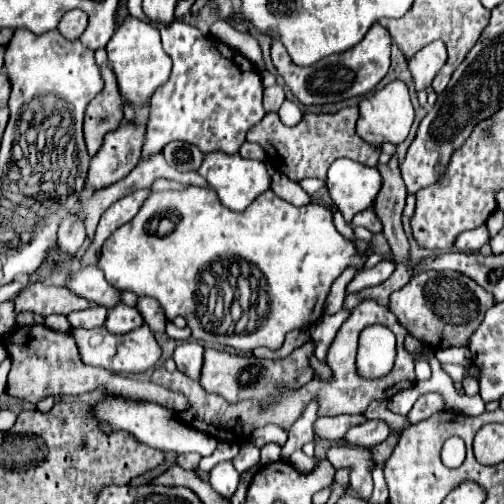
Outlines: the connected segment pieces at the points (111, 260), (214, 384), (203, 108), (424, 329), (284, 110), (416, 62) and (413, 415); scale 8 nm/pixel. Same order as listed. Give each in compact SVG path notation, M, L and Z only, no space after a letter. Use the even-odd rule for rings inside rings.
M198 186L150 194L144 200L140 212L104 242L98 260L98 268L104 270L110 286L130 290L138 296L156 298L164 308L168 320L174 320L176 316L184 316L188 320L188 326L196 340L224 344L242 352L252 352L258 346L278 350L290 330L310 328L314 322L318 322L318 318L324 314L324 302L332 282L348 266L358 268L362 266L362 260L356 254L356 246L336 230L330 208L314 202L296 208L278 198L272 190L266 190L244 212L232 212L224 208L220 200L216 200L212 188L204 190ZM230 272L238 280L238 302L244 312L248 312L244 332L232 332L230 328L226 330L226 326L222 326L224 306L230 308L234 300L234 286L228 280ZM204 274L210 274L210 286L202 284ZM208 294L212 294L212 312L206 312Z
M308 340L306 344L296 348L290 356L278 358L278 360L260 360L254 356L238 356L238 354L206 348L200 386L210 394L220 394L222 398L226 398L232 404L236 404L240 400L248 400L248 398L266 400L268 396L274 396L278 392L278 388L284 388L284 386L300 388L316 376L310 366L314 348L316 348L316 344L312 340Z
M170 22L170 24L154 24L162 36L162 46L166 54L172 58L172 74L166 84L162 84L150 98L150 114L148 114L148 130L146 142L142 148L142 160L158 154L168 142L182 140L198 146L204 154L222 150L226 154L234 154L246 142L246 132L250 126L258 124L264 118L262 108L262 78L258 68L246 60L238 50L232 50L212 34L202 34L198 28L184 24L184 22Z
M420 272L412 280L390 296L390 310L408 328L408 334L416 336L432 348L466 346L472 332L480 326L484 312L492 308L494 300L474 280L458 272Z
M286 100L284 104L282 104L282 108L280 108L280 118L282 118L282 122L284 124L288 124L288 126L294 126L294 124L298 124L300 122L300 118L302 118L302 110L292 102L292 100Z
M430 42L428 46L424 46L422 50L418 50L410 60L410 72L414 76L414 84L416 90L422 90L426 86L430 86L432 78L436 76L436 72L444 66L446 62L446 48L442 42Z
M430 392L430 394L418 398L418 402L414 404L414 408L408 414L408 420L410 422L420 422L420 420L424 420L424 418L428 418L428 416L440 412L440 410L444 410L444 398L442 398L442 394Z

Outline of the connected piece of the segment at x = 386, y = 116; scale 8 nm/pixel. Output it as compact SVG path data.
M394 80L360 102L360 120L356 132L362 140L368 140L370 144L382 144L382 142L400 144L408 136L412 122L414 122L414 108L410 102L408 86L402 80Z

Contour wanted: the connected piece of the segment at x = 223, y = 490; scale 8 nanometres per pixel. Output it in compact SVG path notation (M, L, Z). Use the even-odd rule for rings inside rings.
M220 462L210 470L210 484L224 498L232 498L232 494L238 488L238 482L240 482L240 474L236 472L232 462Z

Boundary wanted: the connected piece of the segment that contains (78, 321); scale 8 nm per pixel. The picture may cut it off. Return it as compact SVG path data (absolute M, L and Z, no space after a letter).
M96 306L96 308L72 312L72 314L68 314L68 320L70 320L72 328L98 328L98 326L104 326L106 314L108 314L108 310L104 306Z

